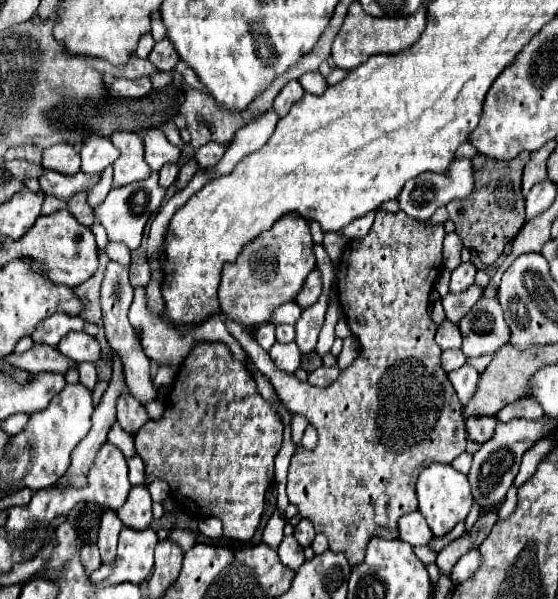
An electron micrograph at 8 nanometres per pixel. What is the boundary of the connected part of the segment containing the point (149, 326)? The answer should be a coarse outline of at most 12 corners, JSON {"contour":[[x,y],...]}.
{"contour":[[135,289],[129,321],[157,365],[179,369],[195,345],[147,309]]}

